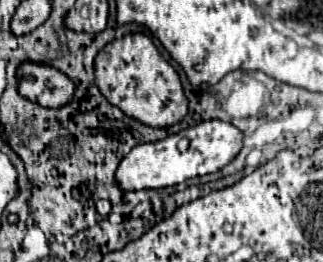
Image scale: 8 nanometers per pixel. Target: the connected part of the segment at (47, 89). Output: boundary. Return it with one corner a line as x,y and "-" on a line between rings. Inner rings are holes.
22,63
18,69
18,91
42,107
64,107
74,97
74,83
58,69
38,63

